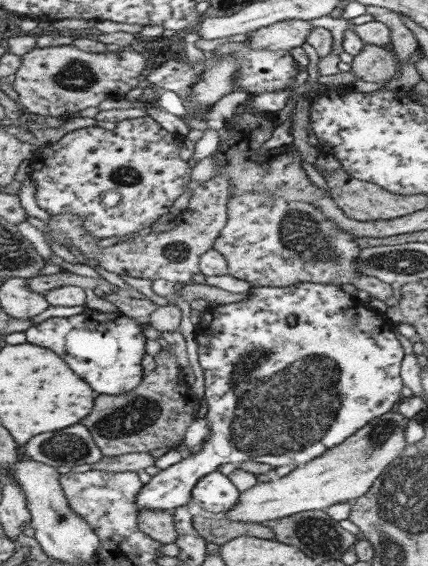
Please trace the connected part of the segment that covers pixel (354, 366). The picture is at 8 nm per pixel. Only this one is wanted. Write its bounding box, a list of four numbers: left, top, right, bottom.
[136,282,403,511]

